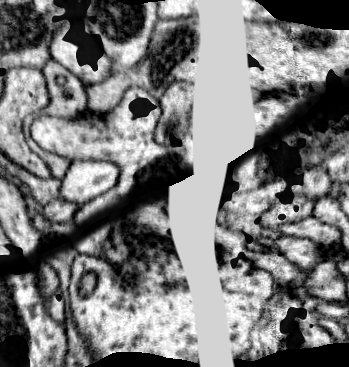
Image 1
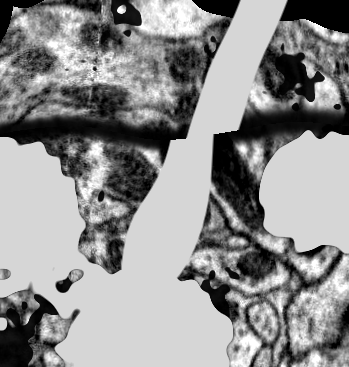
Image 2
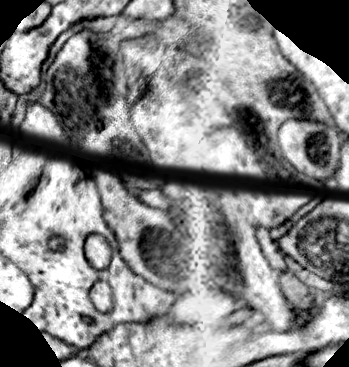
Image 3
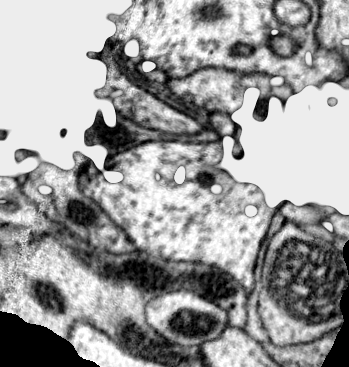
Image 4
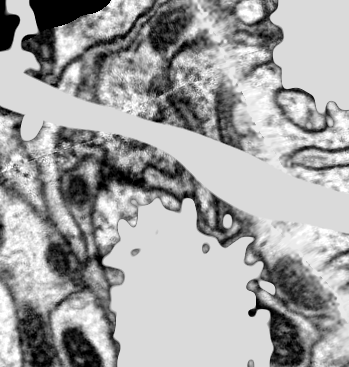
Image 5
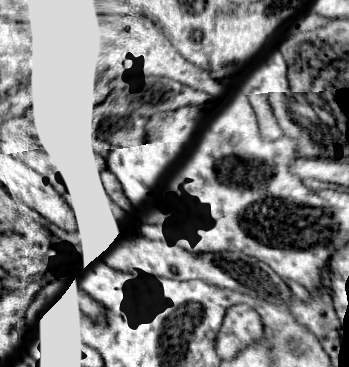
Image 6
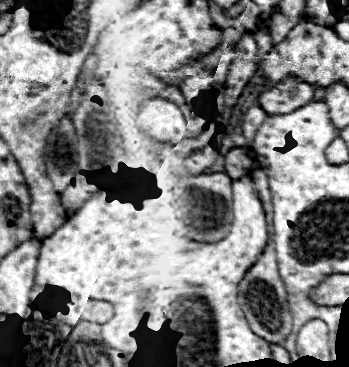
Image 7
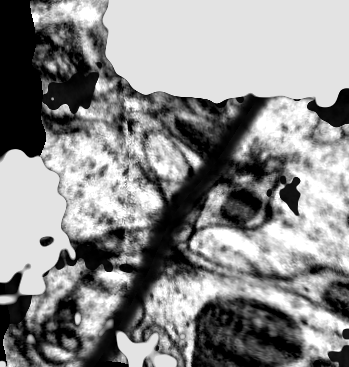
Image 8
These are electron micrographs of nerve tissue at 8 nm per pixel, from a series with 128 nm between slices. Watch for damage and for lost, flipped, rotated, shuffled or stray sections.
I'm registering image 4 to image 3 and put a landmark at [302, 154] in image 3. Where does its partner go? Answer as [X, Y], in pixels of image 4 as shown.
[168, 311]

